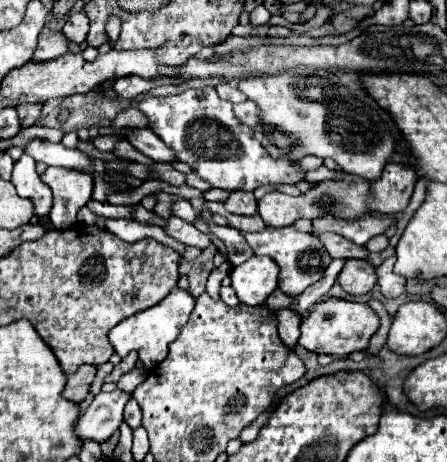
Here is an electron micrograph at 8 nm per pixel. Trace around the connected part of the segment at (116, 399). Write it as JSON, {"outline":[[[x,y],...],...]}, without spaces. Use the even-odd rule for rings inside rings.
{"outline":[[[113,390],[109,394],[99,392],[87,412],[81,414],[75,432],[83,440],[95,440],[99,444],[107,442],[119,430],[123,422],[123,408],[129,398],[131,396],[121,390]]]}

